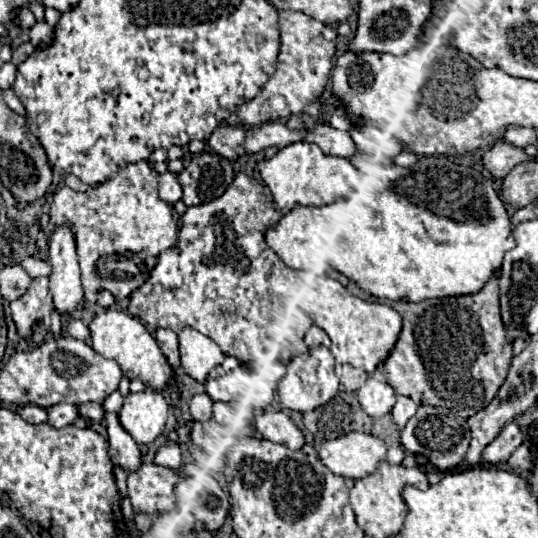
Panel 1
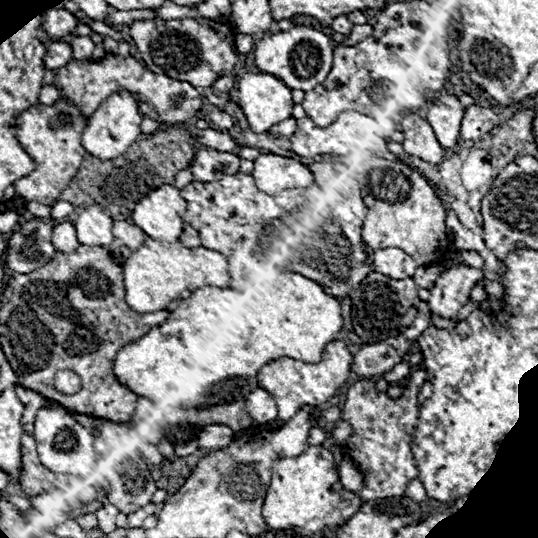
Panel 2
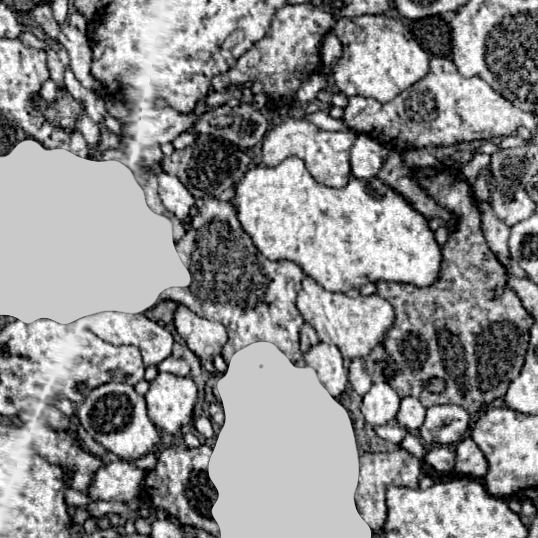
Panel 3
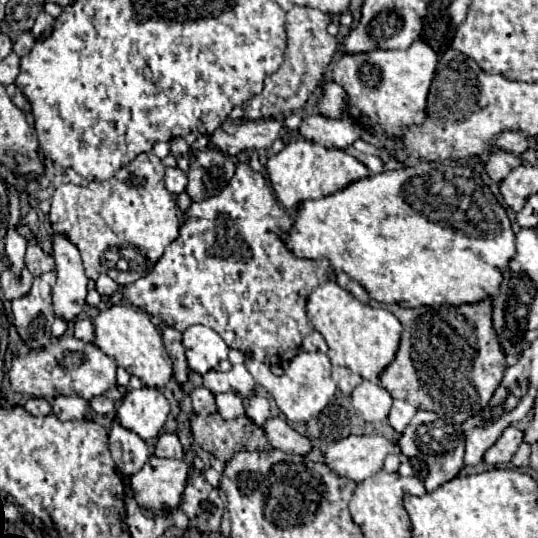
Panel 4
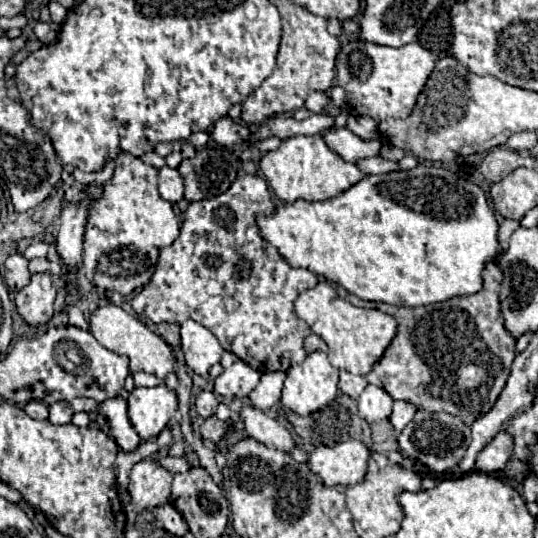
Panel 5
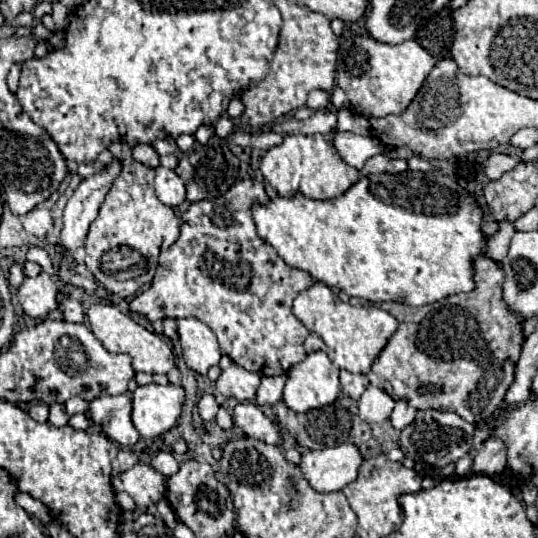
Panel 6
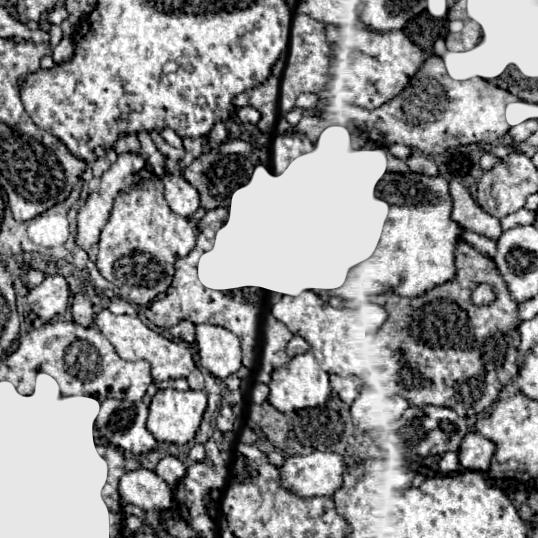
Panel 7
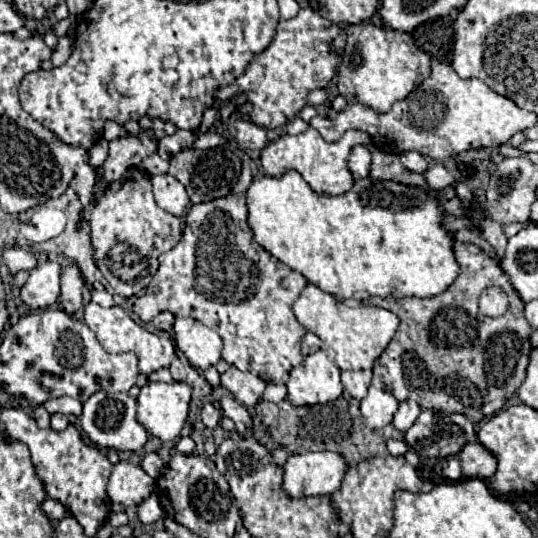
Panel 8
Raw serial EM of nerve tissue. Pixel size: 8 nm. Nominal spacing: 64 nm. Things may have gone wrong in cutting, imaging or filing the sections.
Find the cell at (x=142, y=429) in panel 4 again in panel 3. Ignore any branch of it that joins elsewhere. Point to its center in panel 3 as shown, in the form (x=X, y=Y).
(x=171, y=400)

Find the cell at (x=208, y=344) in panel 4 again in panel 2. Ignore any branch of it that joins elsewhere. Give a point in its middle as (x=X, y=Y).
(x=271, y=174)

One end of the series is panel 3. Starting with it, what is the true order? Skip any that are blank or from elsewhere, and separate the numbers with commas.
3, 2, 8, 7, 6, 5, 1, 4

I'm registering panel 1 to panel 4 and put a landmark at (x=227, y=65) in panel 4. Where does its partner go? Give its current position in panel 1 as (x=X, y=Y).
(x=224, y=70)

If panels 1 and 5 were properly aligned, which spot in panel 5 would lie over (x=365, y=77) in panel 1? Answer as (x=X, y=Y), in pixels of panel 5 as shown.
(x=368, y=72)

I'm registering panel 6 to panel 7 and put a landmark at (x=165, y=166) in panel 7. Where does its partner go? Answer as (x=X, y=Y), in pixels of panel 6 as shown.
(x=155, y=160)

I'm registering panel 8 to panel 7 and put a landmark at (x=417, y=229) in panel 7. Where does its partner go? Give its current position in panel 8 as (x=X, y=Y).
(x=426, y=235)

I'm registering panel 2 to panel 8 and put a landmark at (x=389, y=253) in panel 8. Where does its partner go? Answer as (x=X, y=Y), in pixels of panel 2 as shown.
(x=181, y=360)

